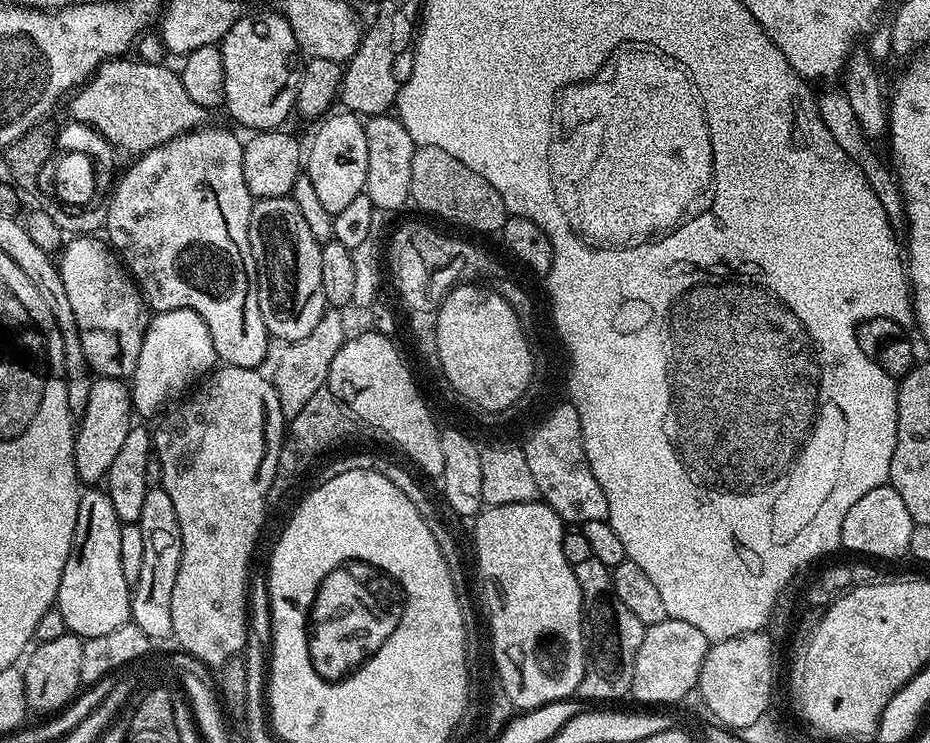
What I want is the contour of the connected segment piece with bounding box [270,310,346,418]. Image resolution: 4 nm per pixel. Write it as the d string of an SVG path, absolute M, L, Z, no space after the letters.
M325 311L318 326L314 326L314 330L306 334L306 338L298 338L281 347L284 349L276 360L276 369L270 372L270 379L276 388L278 402L285 418L296 416L298 410L302 410L302 406L306 406L306 402L310 402L310 398L314 398L314 394L327 385L330 362L334 362L334 354L338 354L346 339L343 322L344 317L339 311Z

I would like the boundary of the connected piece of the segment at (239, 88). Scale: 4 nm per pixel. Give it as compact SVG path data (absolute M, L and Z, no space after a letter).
M273 10L273 12L252 12L249 11L241 20L238 22L234 22L234 26L230 26L230 30L224 35L222 43L219 45L220 53L222 54L222 66L226 70L226 94L224 95L224 103L223 107L225 109L228 108L228 112L230 115L233 116L234 119L237 120L238 123L241 124L242 127L248 128L247 130L276 130L281 127L280 124L283 122L284 119L287 118L288 115L293 115L295 106L296 106L296 90L300 87L300 77L301 73L298 71L298 64L296 68L296 56L298 57L298 49L296 47L296 39L294 38L294 30L290 30L290 22L286 22L286 18L281 14L279 11Z

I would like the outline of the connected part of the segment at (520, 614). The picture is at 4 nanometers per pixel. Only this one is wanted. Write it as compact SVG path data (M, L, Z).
M539 499L530 502L518 502L510 506L485 507L480 515L475 517L476 537L474 544L480 547L480 561L485 577L492 580L500 587L500 596L498 592L498 607L492 614L492 632L496 635L496 657L498 658L498 674L503 674L502 686L506 688L506 694L516 710L527 710L546 706L550 702L558 702L576 696L578 686L582 682L584 673L584 662L586 659L586 637L584 635L584 603L582 602L582 590L578 590L578 578L574 578L572 569L573 561L568 560L564 553L564 528L565 521L560 519L552 507L541 502Z

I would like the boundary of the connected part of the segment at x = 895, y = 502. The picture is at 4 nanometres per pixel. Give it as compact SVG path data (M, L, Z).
M889 483L870 490L858 502L854 502L853 508L842 518L841 545L852 552L857 552L857 557L877 556L880 560L892 560L895 556L905 555L910 546L910 534L913 530L910 510L902 502L898 490L894 490Z

